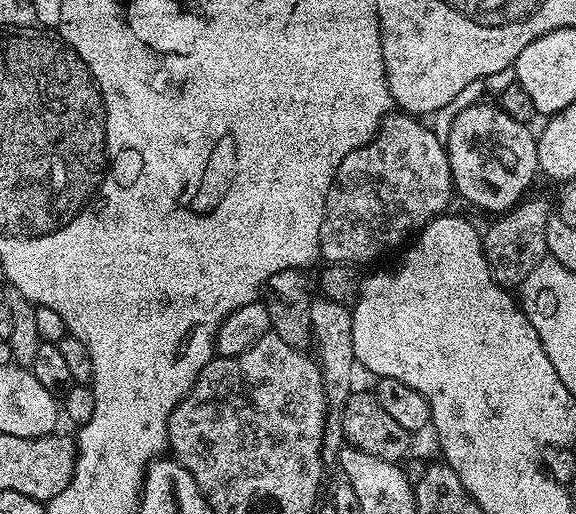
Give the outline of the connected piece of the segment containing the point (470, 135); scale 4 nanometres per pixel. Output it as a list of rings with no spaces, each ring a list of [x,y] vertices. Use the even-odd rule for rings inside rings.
[[[470,104],[450,124],[450,133],[445,133],[444,143],[450,159],[450,176],[454,180],[454,192],[462,195],[470,204],[493,214],[505,214],[527,195],[534,175],[539,175],[537,162],[537,139],[525,124],[508,118],[501,106]]]

